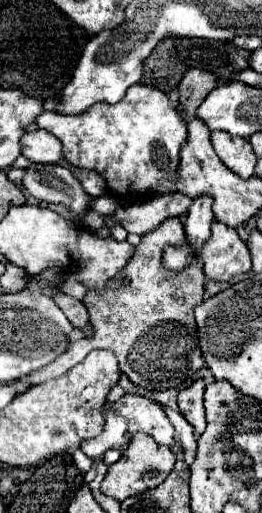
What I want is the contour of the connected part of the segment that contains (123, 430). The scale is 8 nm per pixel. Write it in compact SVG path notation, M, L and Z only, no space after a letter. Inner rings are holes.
M124 394L118 402L112 402L112 404L106 404L104 406L104 430L98 438L90 438L82 444L82 452L92 458L92 460L98 460L104 456L106 450L124 450L132 436L136 432L144 432L144 434L150 434L158 444L166 444L166 446L174 446L174 426L166 414L166 410L162 408L162 404L154 402L150 396L144 396L144 394Z

